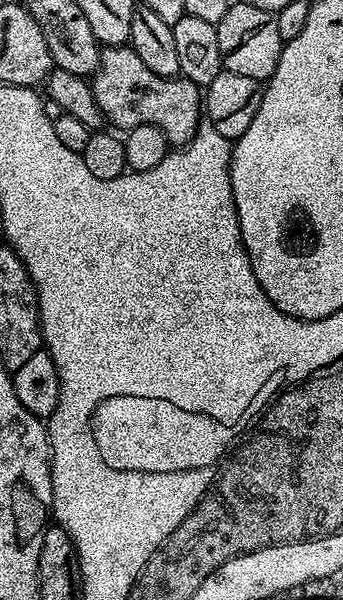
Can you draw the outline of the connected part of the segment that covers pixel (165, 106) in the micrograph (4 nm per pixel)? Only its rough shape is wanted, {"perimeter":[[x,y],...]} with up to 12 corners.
{"perimeter":[[131,46],[104,47],[90,79],[113,128],[154,125],[191,141],[202,91],[150,73]]}

